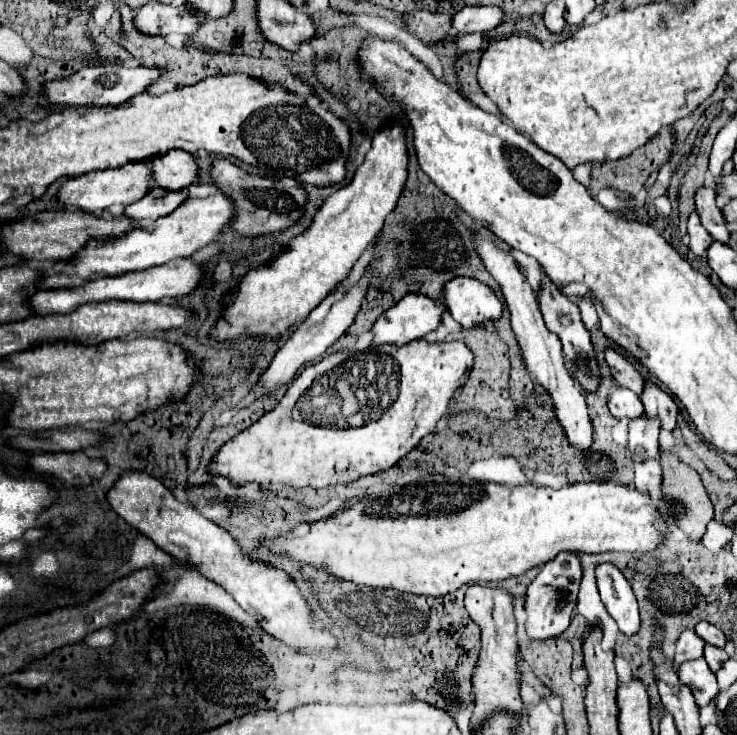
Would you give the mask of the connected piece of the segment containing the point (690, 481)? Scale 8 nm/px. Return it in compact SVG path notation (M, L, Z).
M661 451L663 467L663 495L673 495L685 503L685 515L677 519L677 525L693 539L701 539L707 523L713 519L713 505L699 479L699 473L681 463L673 453Z

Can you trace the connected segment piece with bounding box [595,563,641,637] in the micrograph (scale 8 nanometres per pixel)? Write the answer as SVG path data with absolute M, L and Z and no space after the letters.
M601 563L595 569L595 575L597 575L597 587L601 593L601 599L609 615L617 621L619 631L623 631L629 637L637 635L641 627L641 619L639 619L637 599L627 579L611 563Z

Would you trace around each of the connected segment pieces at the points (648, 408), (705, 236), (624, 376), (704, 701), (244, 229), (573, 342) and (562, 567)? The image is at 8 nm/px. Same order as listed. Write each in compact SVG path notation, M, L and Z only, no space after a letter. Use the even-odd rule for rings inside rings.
M645 381L645 395L643 395L643 405L645 405L645 415L647 417L657 417L661 421L661 429L673 431L677 427L677 415L679 407L677 403L663 393L657 385Z
M691 213L689 223L687 223L687 229L689 229L689 237L691 237L689 249L691 249L695 255L705 255L705 251L709 249L709 245L713 243L713 239L711 239L711 235L705 231L705 227L701 225L697 213Z
M607 349L605 359L607 359L609 367L611 367L611 373L613 373L613 379L617 381L617 385L625 387L625 389L631 389L637 397L641 397L641 393L643 393L641 373L619 351Z
M705 659L681 663L681 665L679 665L679 679L693 689L699 707L709 705L711 699L713 699L713 695L719 693L717 677L715 677L715 673L709 669L709 665L707 665Z
M227 159L213 161L211 173L213 173L215 187L225 191L229 195L229 199L233 199L237 203L237 219L233 221L233 229L237 229L239 233L243 233L247 237L259 237L259 235L271 235L271 233L285 231L285 229L297 225L299 219L305 215L307 193L295 179L291 179L287 183L283 181L283 185L281 185L269 177L249 175Z
M545 279L545 285L543 285L541 293L537 295L537 299L539 299L541 311L543 311L545 325L549 327L551 333L555 333L563 341L563 353L575 365L575 379L579 381L583 391L595 393L599 389L599 383L601 383L601 373L599 373L599 365L595 359L595 349L593 349L591 337L589 337L589 331L585 329L585 325L581 321L579 307L571 299L563 297L561 291L557 291L553 287L553 283L549 283L549 279Z
M561 553L541 567L537 577L527 587L527 595L525 595L525 613L527 613L525 631L529 639L535 641L553 639L559 637L569 627L577 603L579 581L581 581L581 565L575 553Z

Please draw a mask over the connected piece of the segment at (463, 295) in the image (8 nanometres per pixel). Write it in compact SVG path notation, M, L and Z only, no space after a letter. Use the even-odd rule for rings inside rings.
M453 279L447 285L445 305L455 321L465 329L495 321L503 315L503 305L491 287L477 279Z

